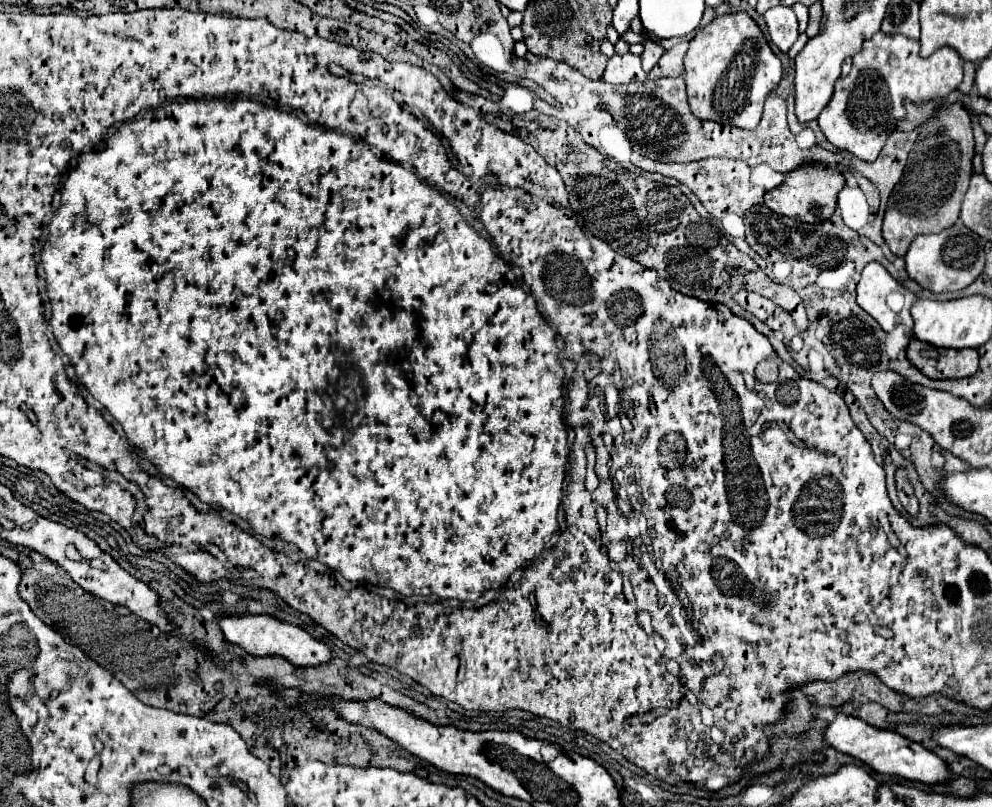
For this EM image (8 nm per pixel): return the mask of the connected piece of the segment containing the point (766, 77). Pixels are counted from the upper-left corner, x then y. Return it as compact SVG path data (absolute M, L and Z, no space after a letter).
M744 11L714 17L704 29L700 29L690 41L684 67L692 113L704 121L742 129L756 129L766 97L778 89L782 79L780 59L770 49L756 21Z

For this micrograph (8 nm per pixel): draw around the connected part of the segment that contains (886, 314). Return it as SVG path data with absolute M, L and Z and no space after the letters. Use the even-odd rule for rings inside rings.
M868 263L864 267L856 291L858 291L858 305L868 315L872 315L884 331L892 331L896 325L904 325L904 333L910 335L912 331L910 307L916 301L916 295L910 293L906 287L902 287L898 281L894 281L894 277L880 263ZM892 291L900 291L906 295L906 303L900 313L892 313L886 305L886 297Z

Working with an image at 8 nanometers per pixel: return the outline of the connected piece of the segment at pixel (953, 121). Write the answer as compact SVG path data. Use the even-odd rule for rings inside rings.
M950 105L938 111L938 119L920 129L906 171L890 195L884 215L882 235L896 257L904 257L918 235L940 233L958 221L960 205L972 175L972 157L974 135L970 115L962 105Z

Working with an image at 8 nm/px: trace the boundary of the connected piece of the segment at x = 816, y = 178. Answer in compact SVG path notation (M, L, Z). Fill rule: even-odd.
M812 163L806 167L800 167L798 171L792 171L786 175L786 183L768 191L766 193L766 205L778 213L778 215L786 215L790 219L796 221L804 221L804 223L822 223L828 221L836 209L836 201L838 201L838 193L842 191L842 187L846 185L846 179L842 173L820 165L820 163Z

